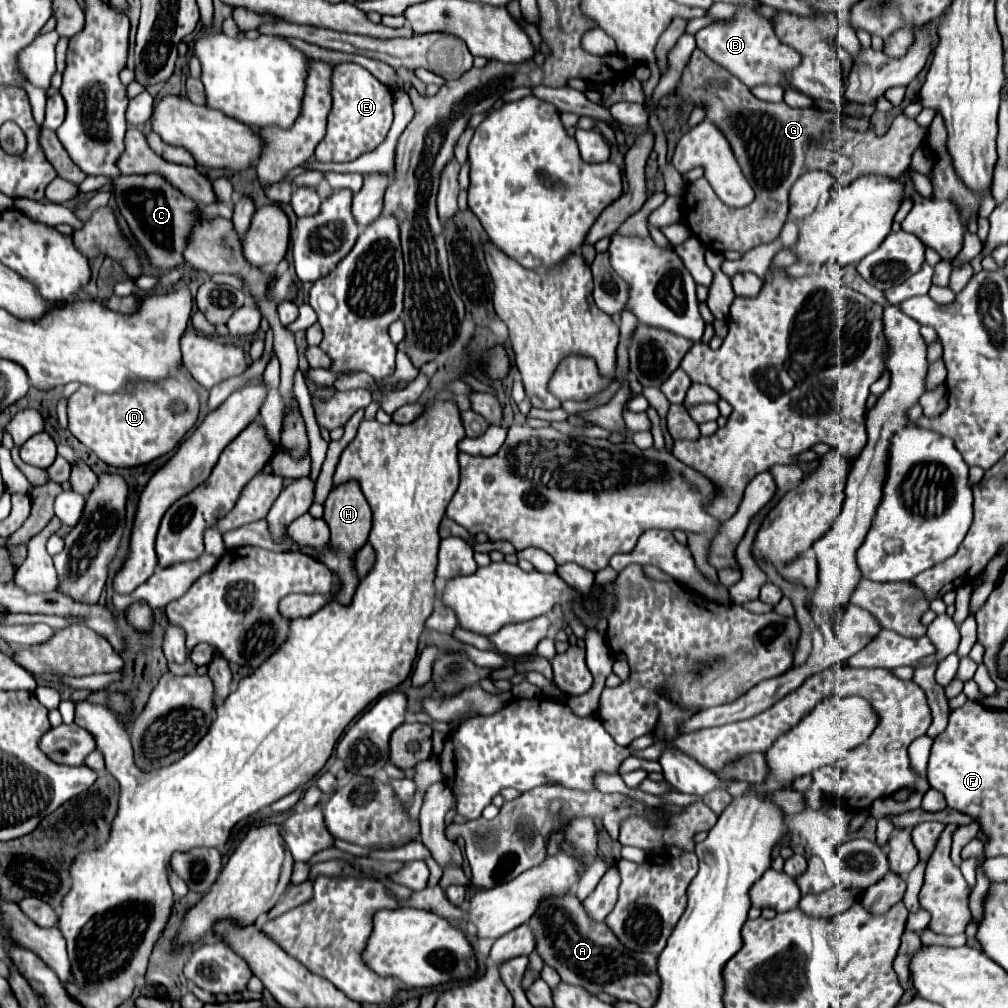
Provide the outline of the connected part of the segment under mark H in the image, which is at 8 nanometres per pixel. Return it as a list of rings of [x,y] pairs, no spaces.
[[[345,481],[337,487],[331,489],[327,501],[323,503],[325,507],[325,515],[323,519],[327,521],[327,525],[331,527],[331,545],[333,545],[333,551],[325,551],[323,549],[323,557],[321,561],[333,571],[339,575],[339,579],[343,581],[341,583],[341,591],[337,593],[337,599],[341,603],[349,603],[351,601],[351,595],[357,587],[357,575],[353,573],[353,553],[363,547],[367,543],[367,537],[369,537],[369,531],[371,531],[371,507],[365,499],[365,495],[361,493],[361,487],[357,481]]]

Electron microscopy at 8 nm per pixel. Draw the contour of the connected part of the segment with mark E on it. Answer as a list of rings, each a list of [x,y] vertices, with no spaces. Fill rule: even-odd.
[[[341,63],[333,71],[331,95],[333,109],[329,113],[327,135],[315,149],[317,161],[353,161],[385,141],[393,123],[393,95],[387,85],[357,63]]]

